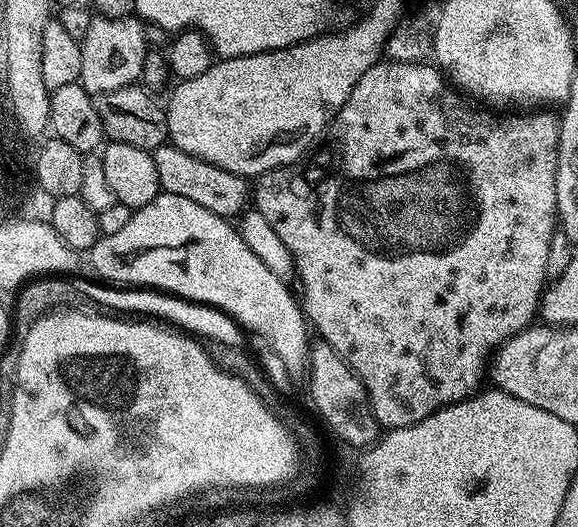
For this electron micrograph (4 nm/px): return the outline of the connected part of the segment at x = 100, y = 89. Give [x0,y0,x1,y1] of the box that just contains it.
[79,16,147,95]

